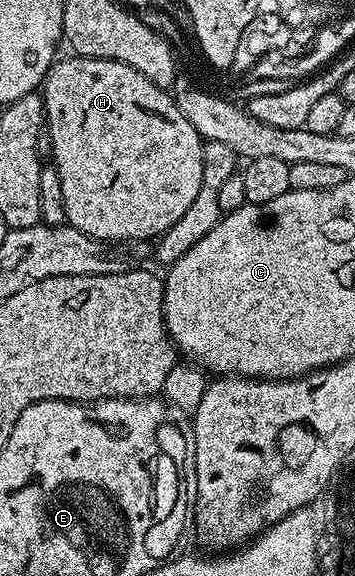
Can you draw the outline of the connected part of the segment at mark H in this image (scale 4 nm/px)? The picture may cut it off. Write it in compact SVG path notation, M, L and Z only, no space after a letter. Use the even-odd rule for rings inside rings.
M60 57L47 71L43 79L41 93L43 96L43 112L45 115L45 134L51 137L50 161L57 164L57 172L61 176L61 193L65 195L66 225L85 232L91 238L97 238L104 244L139 244L143 238L158 239L165 233L181 216L185 216L189 204L197 200L197 192L201 192L201 176L203 175L203 143L196 128L189 124L181 109L178 108L174 97L168 91L162 90L157 84L153 84L141 72L129 68L120 62L114 62L108 58L71 58Z

